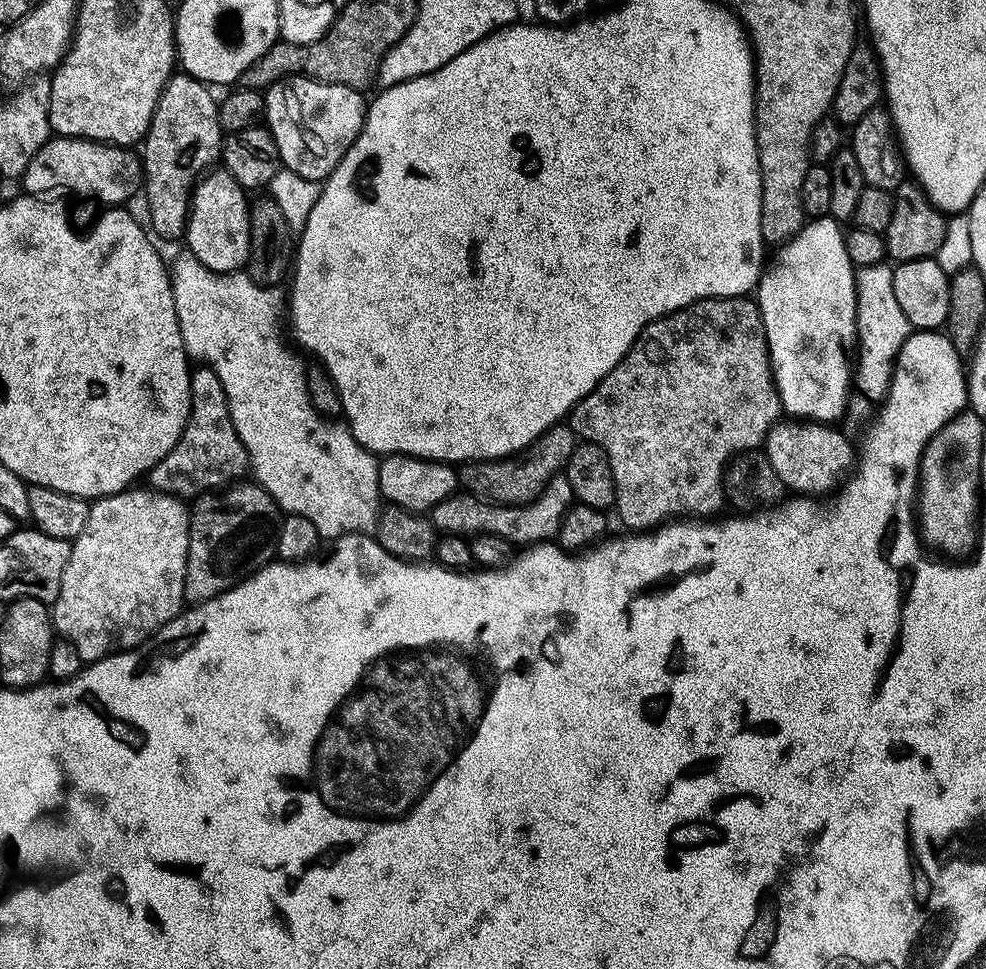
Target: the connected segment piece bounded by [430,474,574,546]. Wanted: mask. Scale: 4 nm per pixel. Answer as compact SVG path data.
M561 474L554 477L542 490L542 494L538 494L538 498L534 498L529 504L492 504L480 496L457 494L438 502L438 506L432 508L430 519L441 533L451 534L453 537L498 535L513 546L531 546L559 537L564 515L573 503L570 482L567 475Z

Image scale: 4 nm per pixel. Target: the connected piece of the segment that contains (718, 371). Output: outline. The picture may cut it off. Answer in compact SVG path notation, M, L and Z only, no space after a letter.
M713 296L711 300L699 300L647 324L634 346L630 346L630 350L622 358L622 362L618 362L618 366L614 366L614 370L610 370L610 374L606 374L606 378L602 378L602 382L598 382L598 386L594 386L590 394L586 394L586 398L582 398L572 407L570 423L581 441L597 444L608 455L616 487L614 512L620 515L621 522L628 527L625 529L638 533L659 528L661 524L677 518L715 517L719 513L716 511L726 501L725 473L728 465L741 452L759 449L760 443L767 438L772 423L779 416L782 416L782 405L772 378L772 361L768 359L768 339L764 333L760 308L755 299L748 296Z

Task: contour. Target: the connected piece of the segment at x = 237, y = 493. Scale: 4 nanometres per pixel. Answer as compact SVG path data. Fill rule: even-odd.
M248 482L197 496L191 505L184 599L193 605L241 584L265 564L273 563L276 556L276 539L282 519L280 508L259 484L244 483Z

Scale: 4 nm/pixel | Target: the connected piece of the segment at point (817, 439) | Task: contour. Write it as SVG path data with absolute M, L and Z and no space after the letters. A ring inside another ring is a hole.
M804 422L799 426L800 444L792 444L788 448L787 487L801 496L827 497L835 493L855 469L858 463L857 449L854 446L852 449L851 442L831 423Z

